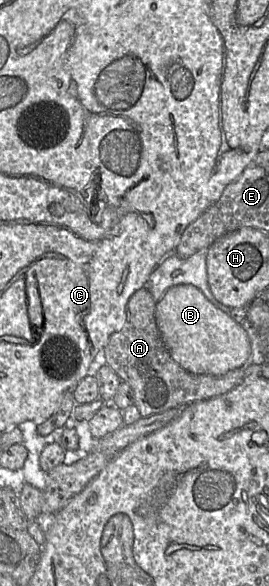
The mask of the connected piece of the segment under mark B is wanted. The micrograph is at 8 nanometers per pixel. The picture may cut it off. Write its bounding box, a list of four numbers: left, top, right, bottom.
[155,284,252,376]

